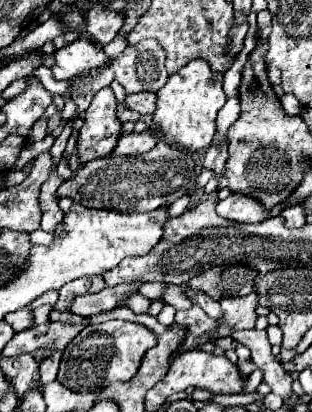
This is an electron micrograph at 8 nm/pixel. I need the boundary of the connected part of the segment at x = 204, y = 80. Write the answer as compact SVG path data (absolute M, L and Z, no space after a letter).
M193 60L179 72L169 76L169 82L157 92L157 108L153 112L155 124L161 126L159 136L187 150L201 150L211 144L215 134L217 112L225 104L223 74L213 72L205 60Z

